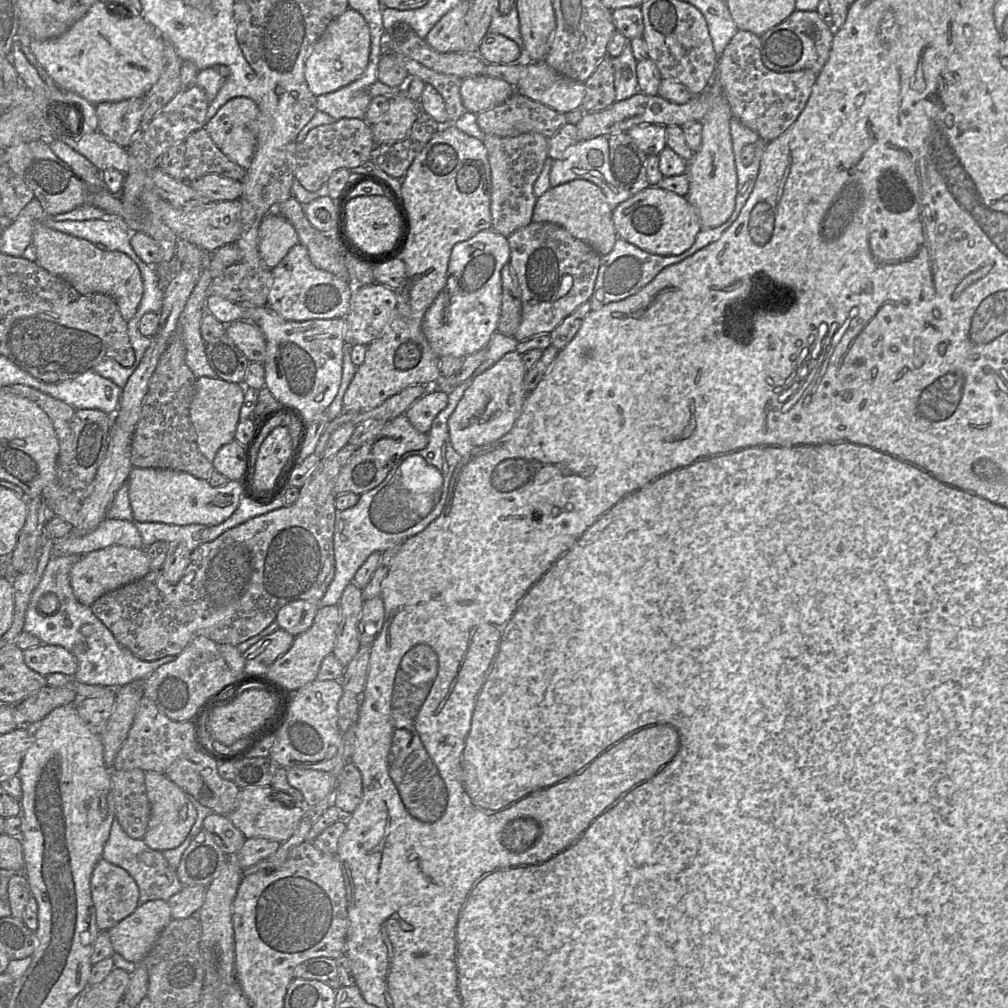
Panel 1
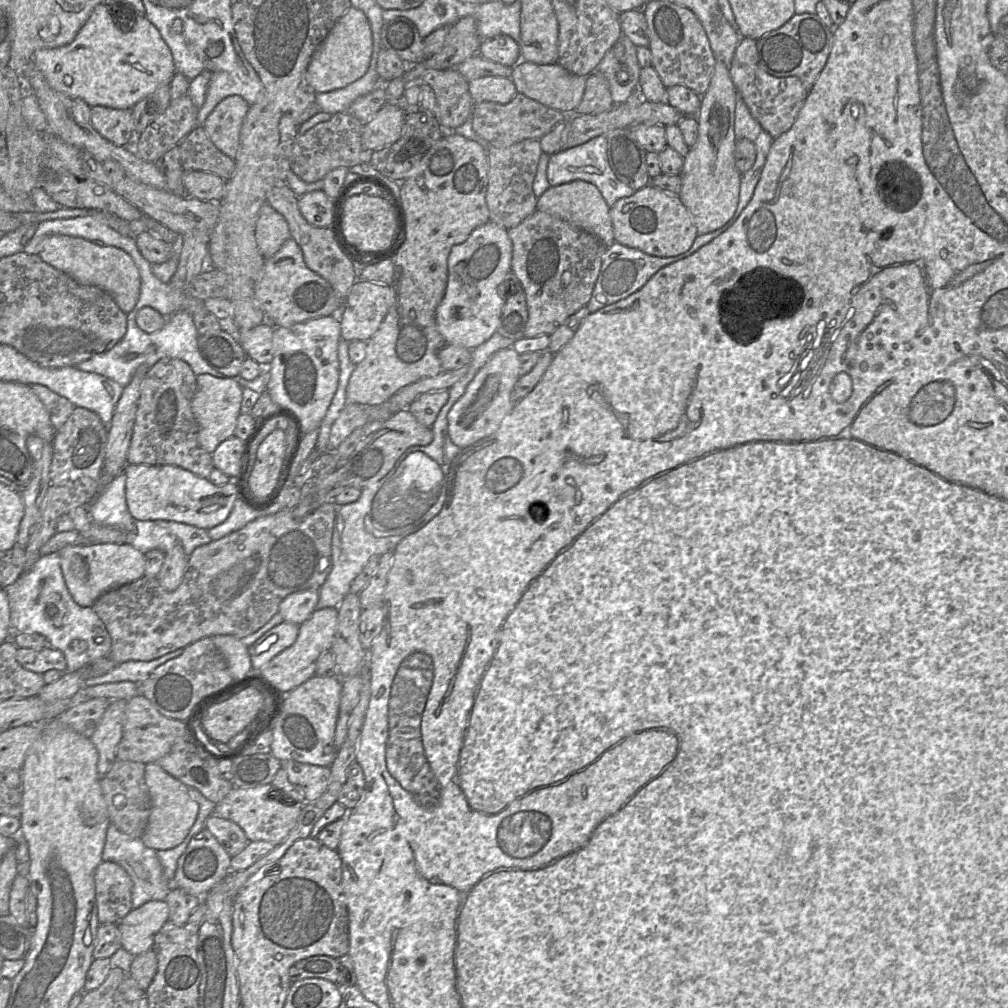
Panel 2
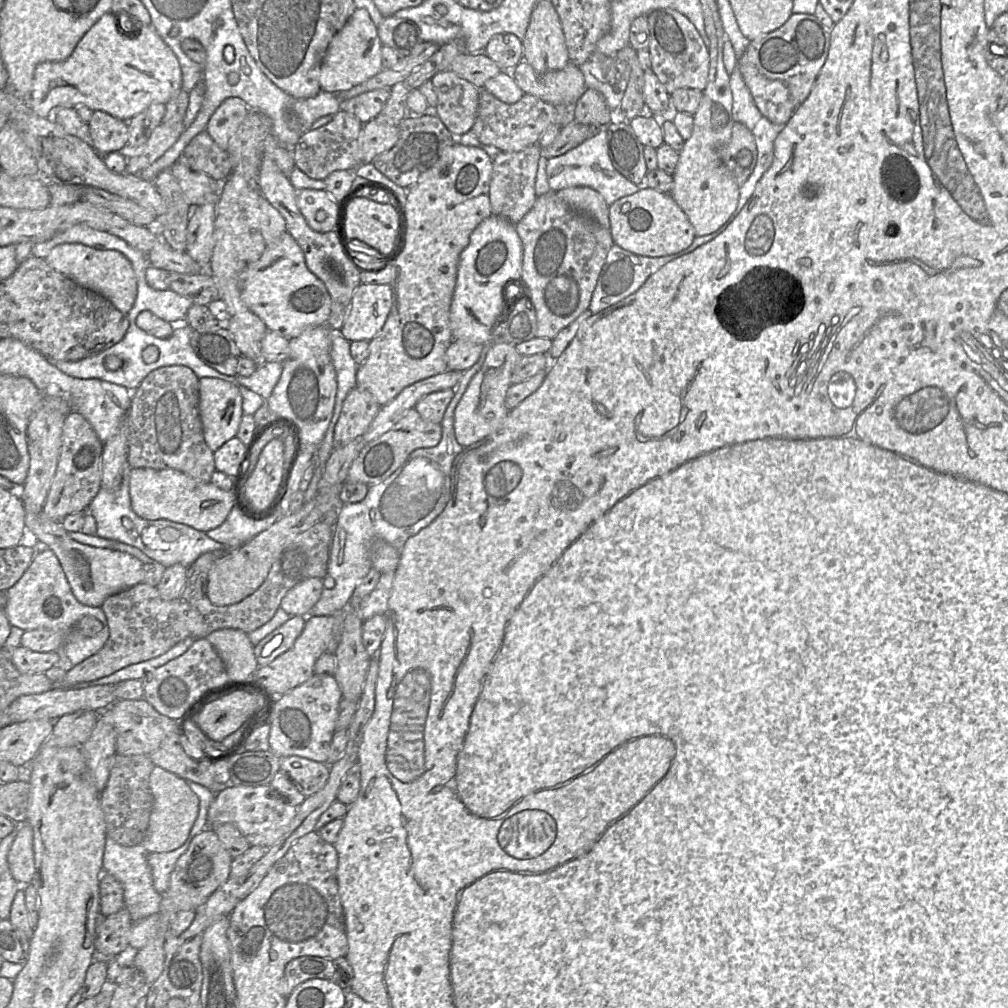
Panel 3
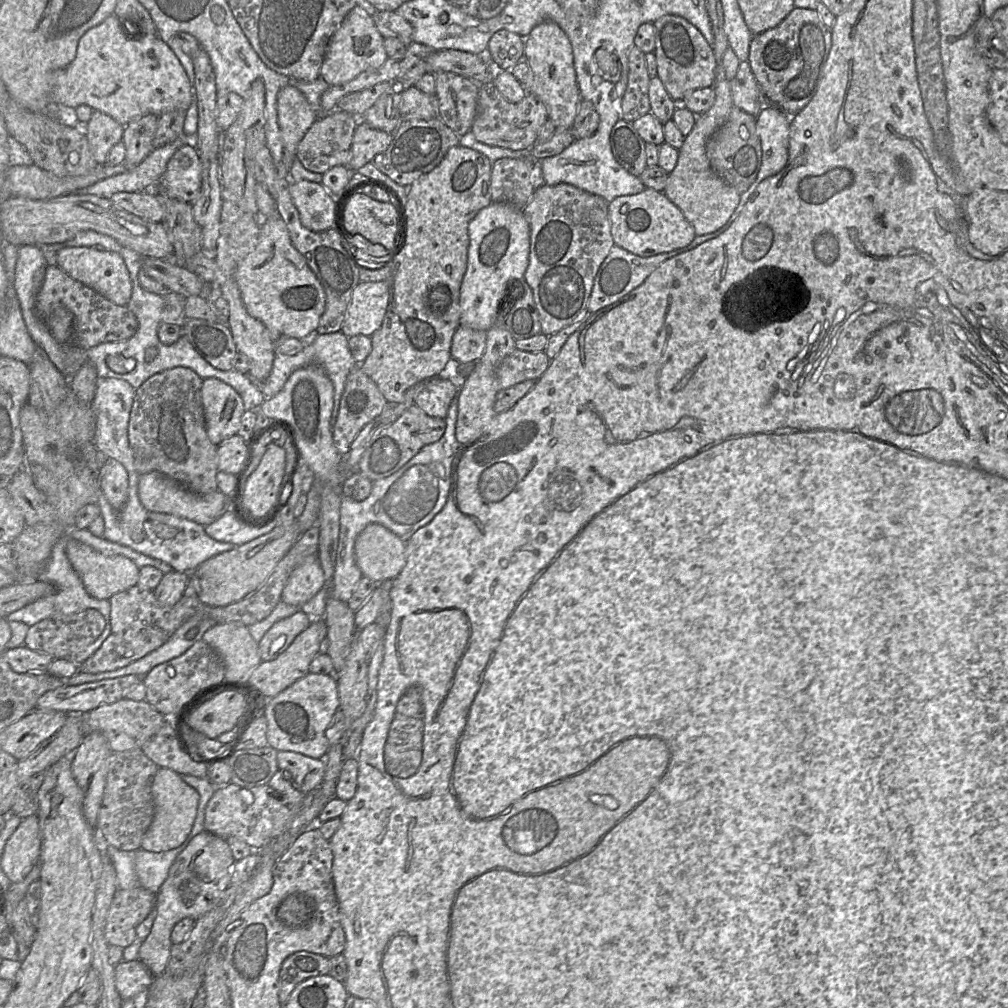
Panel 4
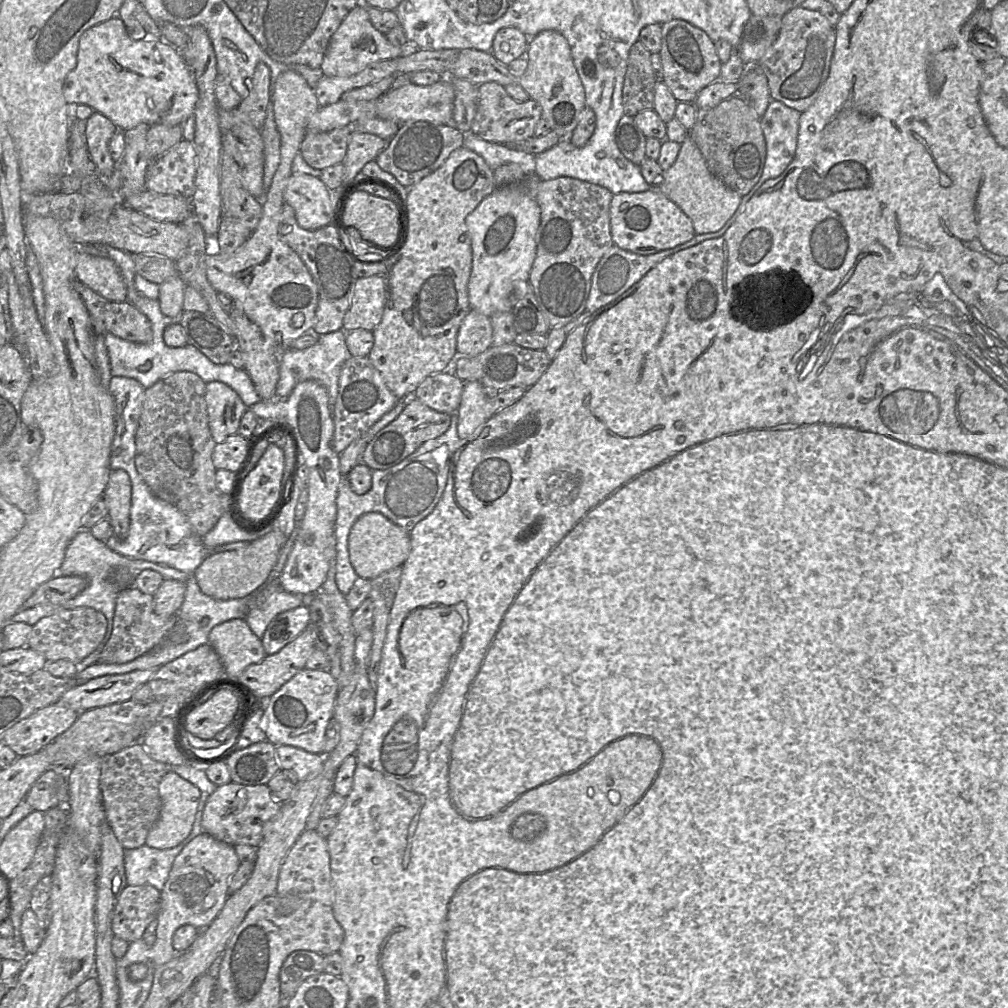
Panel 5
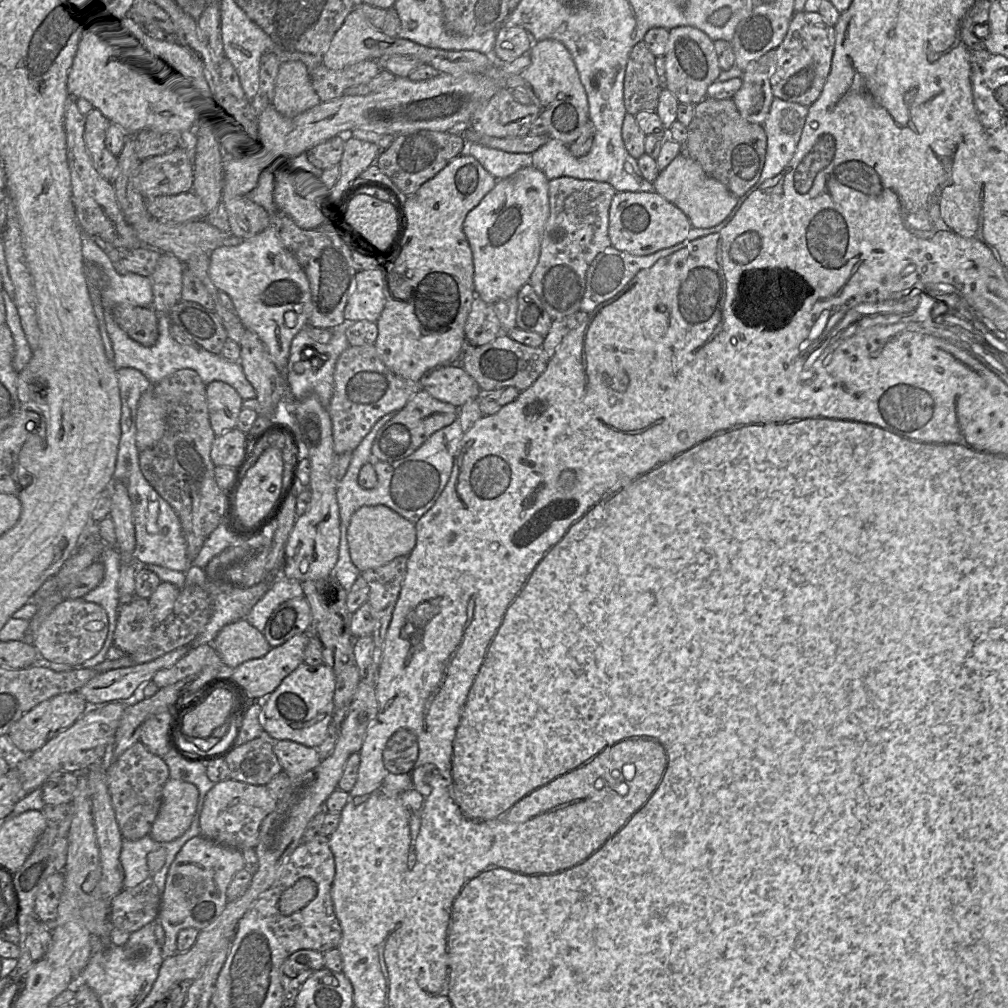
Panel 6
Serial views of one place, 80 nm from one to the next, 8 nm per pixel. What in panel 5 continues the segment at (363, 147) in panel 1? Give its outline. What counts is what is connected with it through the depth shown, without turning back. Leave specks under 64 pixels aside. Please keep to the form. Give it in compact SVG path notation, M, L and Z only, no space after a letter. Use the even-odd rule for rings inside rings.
M352 126L327 132L307 132L300 145L300 153L310 167L322 171L343 161L351 132Z

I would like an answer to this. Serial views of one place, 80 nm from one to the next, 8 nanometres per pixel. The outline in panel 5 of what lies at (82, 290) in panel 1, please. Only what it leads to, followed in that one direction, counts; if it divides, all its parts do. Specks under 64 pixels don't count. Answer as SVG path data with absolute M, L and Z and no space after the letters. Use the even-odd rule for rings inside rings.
M79 250L75 256L75 279L112 302L127 301L127 289L115 263Z

